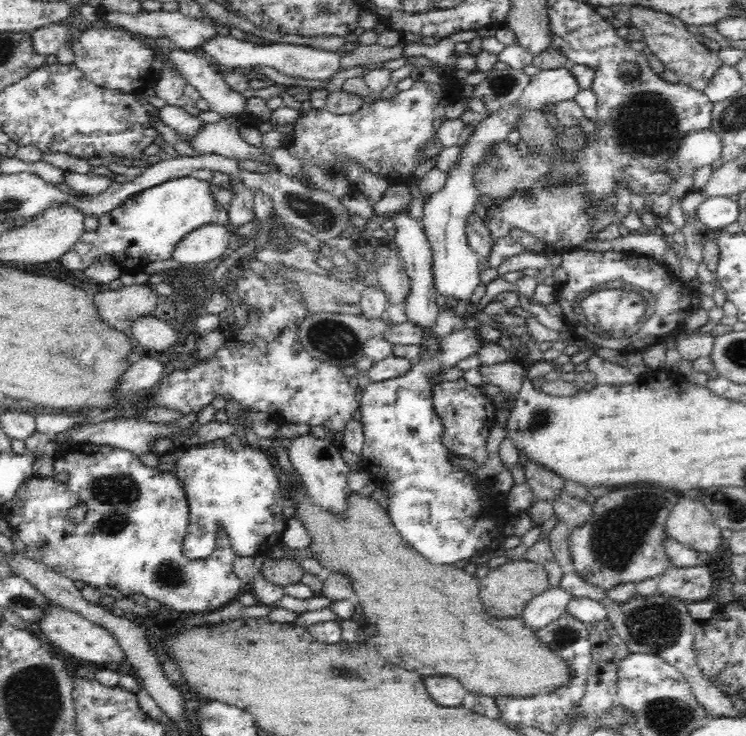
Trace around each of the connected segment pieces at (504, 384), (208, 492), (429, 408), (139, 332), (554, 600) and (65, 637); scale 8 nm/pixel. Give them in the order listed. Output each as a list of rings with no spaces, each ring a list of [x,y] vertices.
[[[504,362],[504,364],[490,364],[480,366],[484,384],[498,386],[502,394],[518,394],[522,390],[522,382],[526,380],[526,364],[520,362]]]
[[[234,434],[202,446],[182,446],[178,450],[180,458],[178,462],[174,462],[174,474],[184,484],[190,506],[190,524],[184,536],[184,556],[194,562],[210,558],[218,546],[218,530],[224,530],[226,536],[230,536],[232,548],[238,556],[268,556],[272,548],[282,542],[282,534],[288,522],[288,518],[284,516],[284,506],[288,504],[288,500],[282,498],[282,476],[276,474],[264,450],[260,450],[252,438],[246,440]]]
[[[474,330],[474,336],[464,332],[452,332],[438,340],[436,348],[426,348],[420,354],[418,362],[398,378],[372,382],[362,392],[360,412],[364,426],[364,462],[370,464],[362,470],[374,476],[378,488],[388,490],[388,514],[394,526],[400,530],[402,538],[426,560],[432,564],[454,566],[458,560],[470,560],[472,556],[484,556],[484,552],[496,540],[502,542],[506,550],[512,550],[520,544],[518,536],[502,536],[502,516],[506,516],[506,496],[490,496],[488,506],[478,498],[478,486],[482,484],[476,476],[462,472],[458,466],[448,462],[448,456],[454,454],[442,442],[444,440],[444,422],[434,406],[434,376],[450,370],[460,360],[466,360],[472,354],[478,354],[480,336]]]
[[[134,318],[128,324],[132,326],[132,338],[136,338],[138,344],[146,348],[146,354],[158,356],[160,352],[168,352],[178,344],[178,330],[160,318]]]
[[[554,586],[550,590],[534,596],[528,602],[528,606],[524,608],[522,618],[528,626],[532,626],[532,630],[540,632],[540,628],[552,624],[566,612],[566,606],[572,598],[574,598],[574,594],[570,590]]]
[[[56,606],[52,610],[48,610],[44,614],[44,620],[38,620],[38,626],[40,626],[40,632],[50,640],[54,642],[58,648],[66,650],[68,654],[80,658],[80,660],[88,660],[88,662],[98,662],[98,664],[124,664],[126,662],[126,652],[120,648],[120,644],[116,642],[116,638],[102,626],[82,618],[80,614],[76,612],[70,612],[62,606]]]

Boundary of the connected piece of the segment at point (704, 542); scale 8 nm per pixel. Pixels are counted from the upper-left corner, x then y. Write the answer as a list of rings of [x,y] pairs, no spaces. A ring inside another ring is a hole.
[[[680,496],[676,508],[668,516],[666,532],[674,542],[682,542],[698,554],[716,552],[724,540],[720,534],[722,528],[716,526],[706,504],[690,496]]]

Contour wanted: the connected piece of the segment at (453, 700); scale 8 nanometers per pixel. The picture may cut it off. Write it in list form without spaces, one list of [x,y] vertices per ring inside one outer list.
[[[430,676],[424,682],[426,682],[426,688],[428,688],[432,700],[440,706],[446,706],[446,708],[462,706],[464,696],[470,694],[464,688],[464,684],[452,676]]]

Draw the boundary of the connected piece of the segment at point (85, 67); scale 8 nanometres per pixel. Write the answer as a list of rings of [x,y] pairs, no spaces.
[[[92,26],[86,30],[76,44],[74,50],[74,64],[98,86],[120,90],[124,94],[144,92],[146,80],[150,74],[150,64],[154,62],[154,52],[146,48],[144,40],[140,36],[134,36],[130,32],[110,28],[110,26]]]

